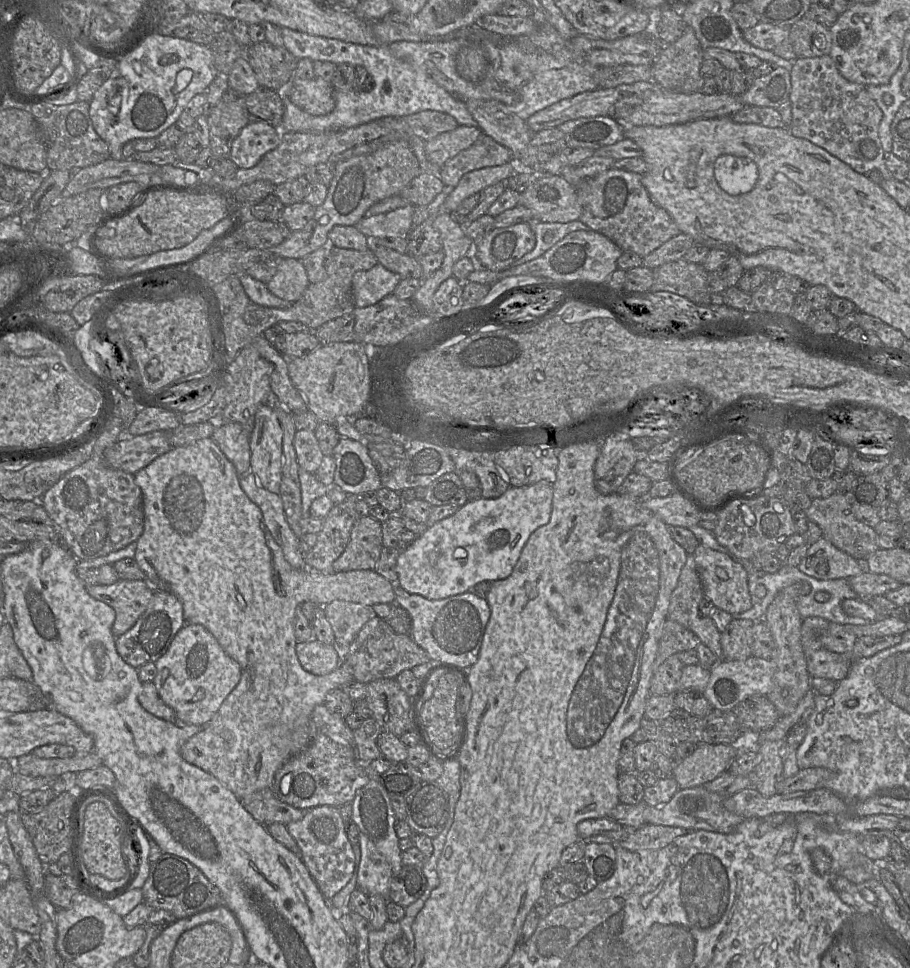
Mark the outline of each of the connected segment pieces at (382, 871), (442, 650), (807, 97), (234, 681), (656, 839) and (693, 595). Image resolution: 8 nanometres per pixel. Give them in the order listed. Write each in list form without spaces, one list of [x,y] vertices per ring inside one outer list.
[[[372,776],[369,782],[356,792],[352,801],[352,821],[359,829],[360,864],[357,874],[357,888],[367,895],[379,895],[389,899],[390,882],[403,866],[399,838],[395,832],[396,817],[386,789],[379,782],[379,776]]]
[[[395,586],[394,592],[395,602],[411,617],[411,638],[428,653],[434,664],[446,664],[467,670],[477,661],[490,618],[490,607],[486,598],[474,592],[465,592],[430,600],[421,595],[411,594],[400,586]]]
[[[829,55],[796,59],[790,71],[790,78],[791,92],[789,101],[792,106],[793,116],[790,133],[793,136],[809,140],[822,147],[860,174],[878,170],[885,180],[893,178],[886,166],[885,152],[879,137],[879,125],[883,112],[869,96],[866,86],[846,80]]]
[[[186,623],[174,636],[166,653],[156,662],[157,674],[153,682],[163,702],[171,707],[180,724],[206,725],[241,679],[241,667],[202,625]]]
[[[645,824],[635,830],[620,845],[630,851],[657,850],[667,846],[675,838],[688,833],[680,827]]]
[[[689,554],[680,573],[677,586],[670,596],[667,619],[692,631],[701,643],[708,646],[722,659],[721,632],[710,616],[703,616],[699,605],[703,599],[703,587],[693,554]]]

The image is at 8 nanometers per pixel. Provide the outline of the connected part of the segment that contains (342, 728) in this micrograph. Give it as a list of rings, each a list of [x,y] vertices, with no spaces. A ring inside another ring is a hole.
[[[324,704],[317,705],[312,713],[316,734],[323,734],[334,742],[354,747],[353,731],[346,725],[344,718],[331,713]]]

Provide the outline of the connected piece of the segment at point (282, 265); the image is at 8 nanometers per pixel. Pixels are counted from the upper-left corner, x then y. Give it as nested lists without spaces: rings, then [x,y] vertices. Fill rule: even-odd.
[[[294,258],[275,259],[275,266],[276,272],[267,288],[276,297],[294,304],[310,285],[307,271],[301,260]]]

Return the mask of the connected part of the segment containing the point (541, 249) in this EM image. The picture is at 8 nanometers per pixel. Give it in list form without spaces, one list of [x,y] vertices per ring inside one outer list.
[[[531,220],[528,223],[531,225],[536,237],[535,247],[531,252],[513,262],[510,267],[516,267],[540,257],[546,251],[551,249],[557,242],[562,240],[567,234],[573,231],[591,230],[586,224],[579,220],[565,223]]]

